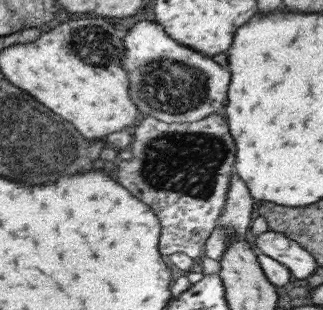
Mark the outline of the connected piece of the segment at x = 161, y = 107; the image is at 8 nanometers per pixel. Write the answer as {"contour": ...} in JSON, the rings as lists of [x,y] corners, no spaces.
{"contour":[[[145,20],[137,22],[123,38],[127,50],[123,70],[127,70],[131,98],[139,112],[168,123],[197,122],[217,112],[227,102],[229,70],[212,57],[169,38],[160,25]]]}

